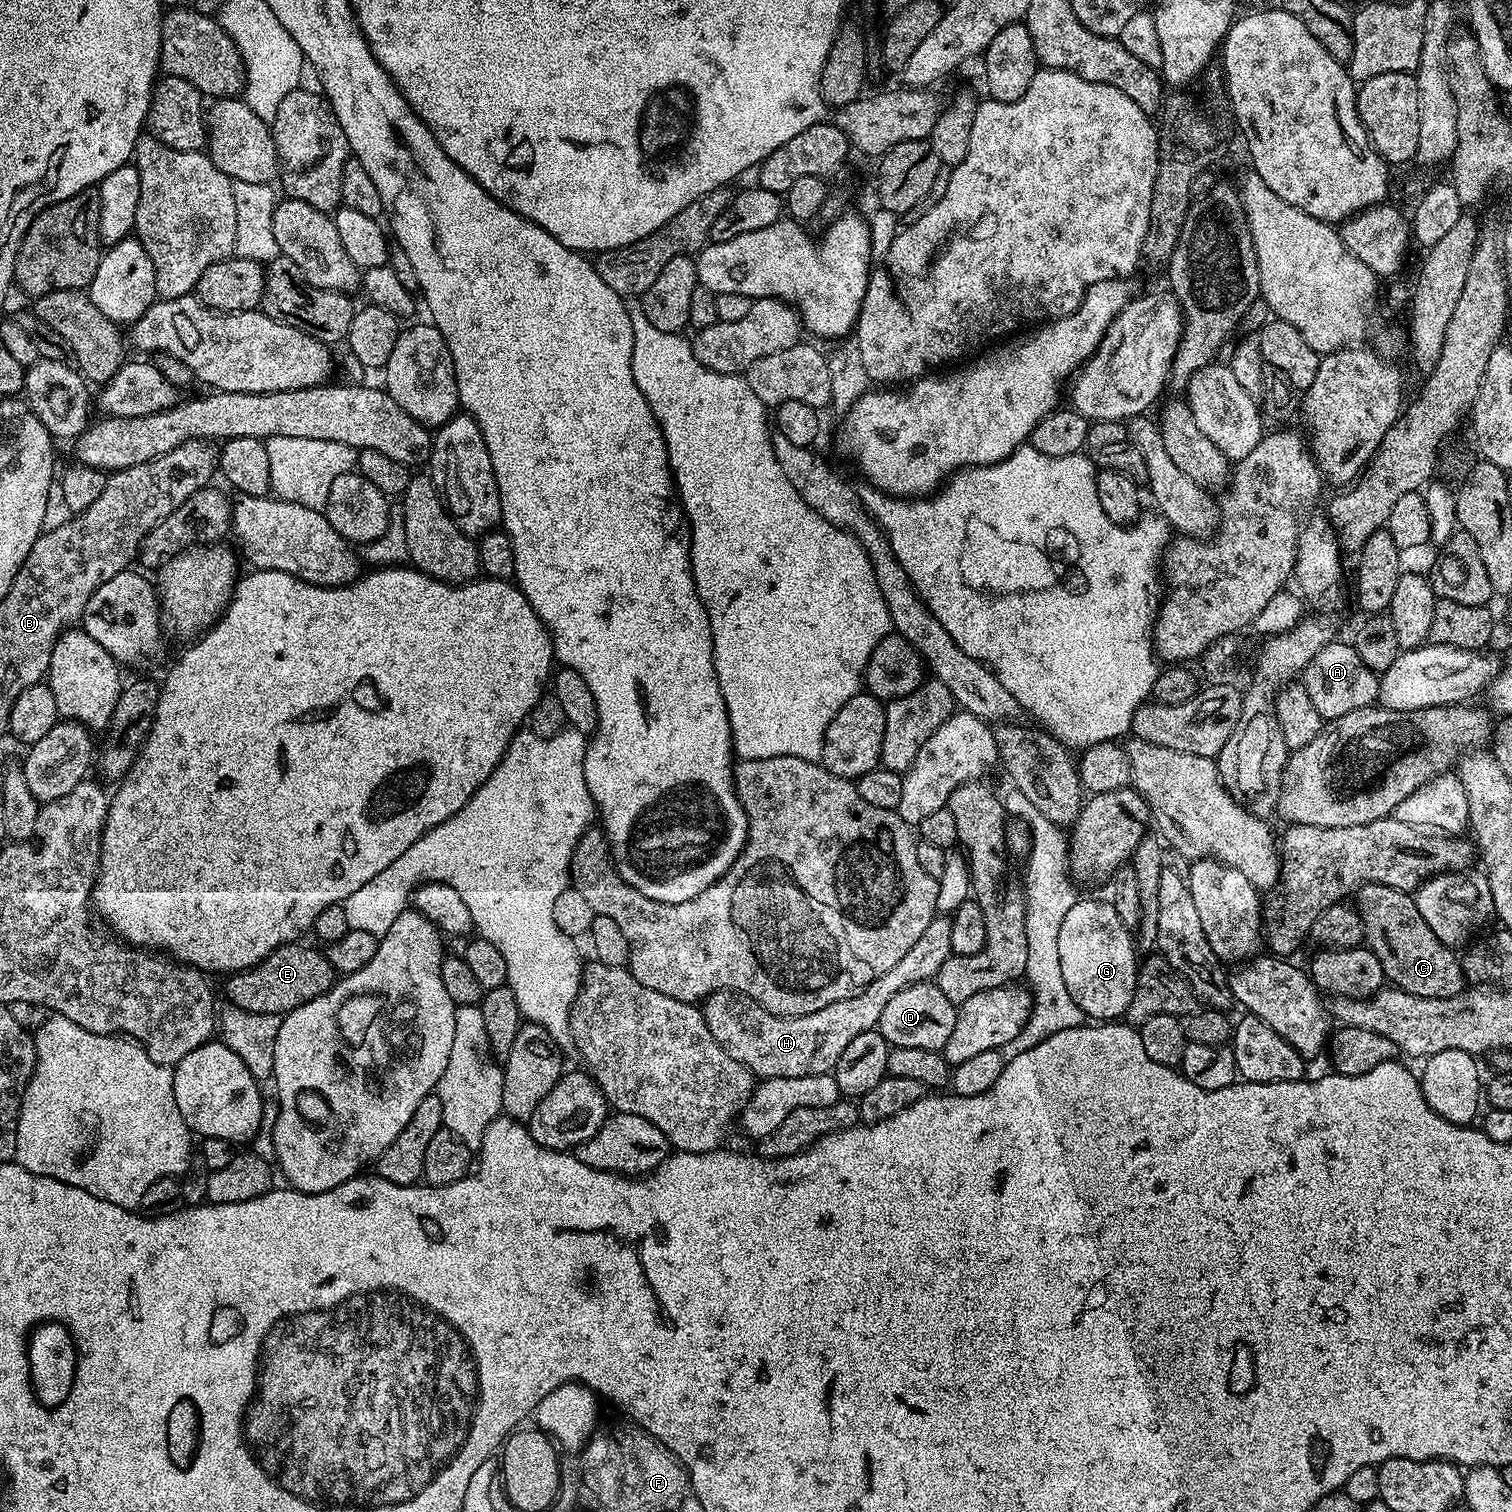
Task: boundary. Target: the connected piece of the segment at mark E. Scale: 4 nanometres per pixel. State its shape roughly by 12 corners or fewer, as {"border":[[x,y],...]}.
{"border":[[283,944],[227,977],[227,1003],[281,1015],[338,979],[327,955]]}

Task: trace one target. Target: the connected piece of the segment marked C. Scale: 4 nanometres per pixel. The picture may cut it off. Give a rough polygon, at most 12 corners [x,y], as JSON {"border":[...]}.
{"border":[[1361,884],[1366,947],[1395,987],[1428,999],[1466,987],[1464,965],[1415,899]]}

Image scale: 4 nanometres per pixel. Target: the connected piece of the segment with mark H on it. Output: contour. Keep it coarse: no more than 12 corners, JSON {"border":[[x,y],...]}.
{"border":[[951,915],[856,996],[775,1016],[740,992],[703,1001],[710,1034],[756,1078],[826,1074],[890,998],[935,981]]}

